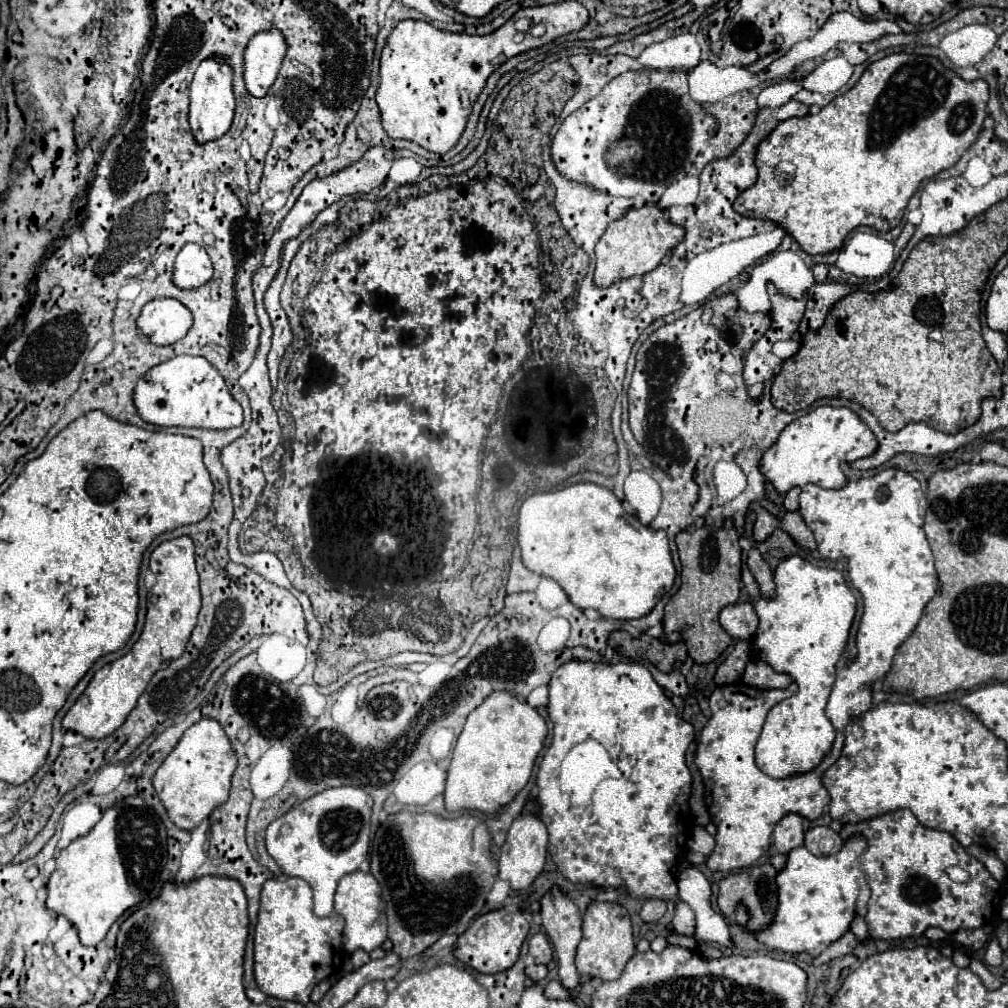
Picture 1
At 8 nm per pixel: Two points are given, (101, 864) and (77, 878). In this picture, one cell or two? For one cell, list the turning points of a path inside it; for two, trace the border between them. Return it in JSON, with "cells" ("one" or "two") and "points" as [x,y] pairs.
{"cells":"one","points":[[90,876]]}

